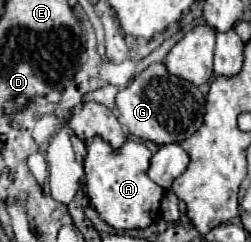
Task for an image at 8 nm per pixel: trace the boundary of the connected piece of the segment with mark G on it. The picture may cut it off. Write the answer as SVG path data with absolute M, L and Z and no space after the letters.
M151 64L147 70L137 74L129 86L117 94L117 110L121 126L143 140L151 140L159 146L177 142L195 134L203 124L205 116L205 98L197 86L191 82L169 74L165 64Z

